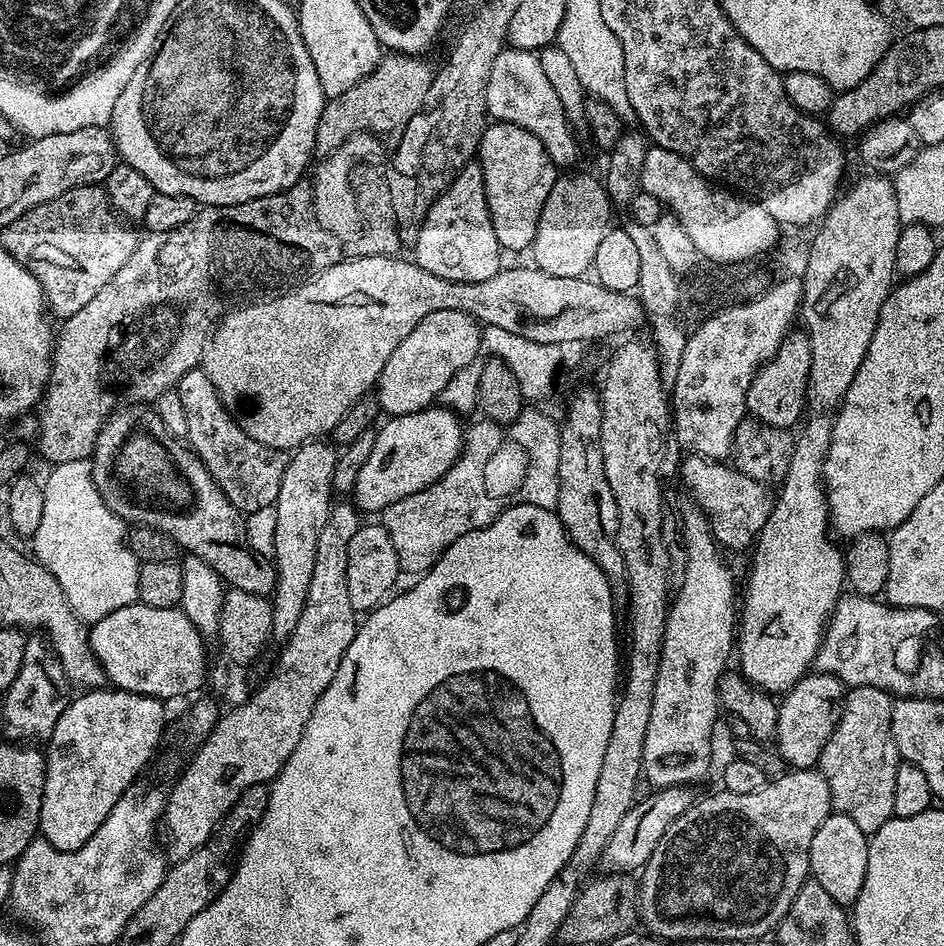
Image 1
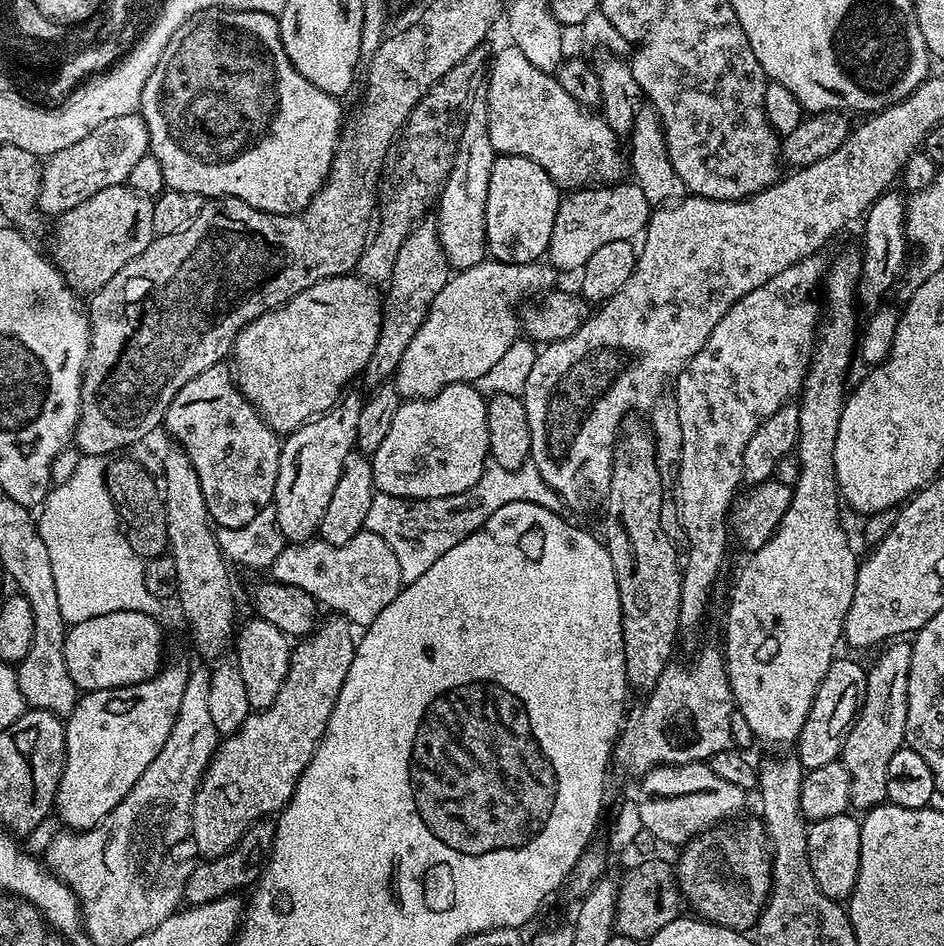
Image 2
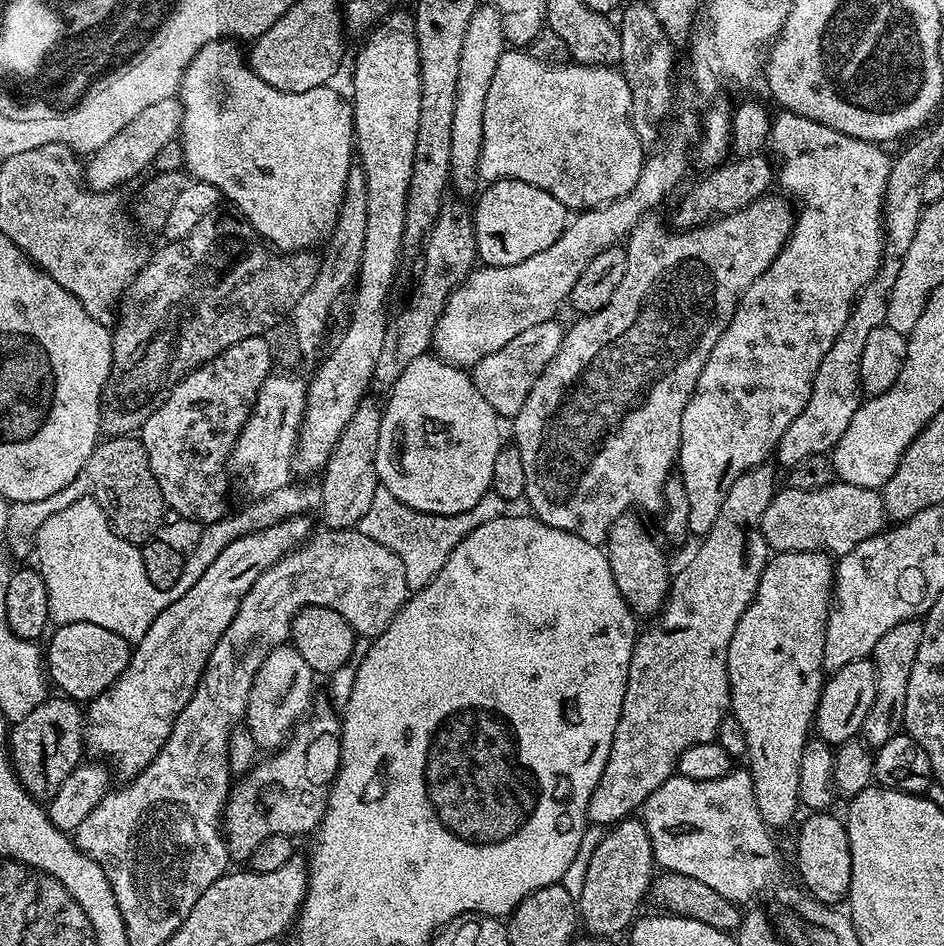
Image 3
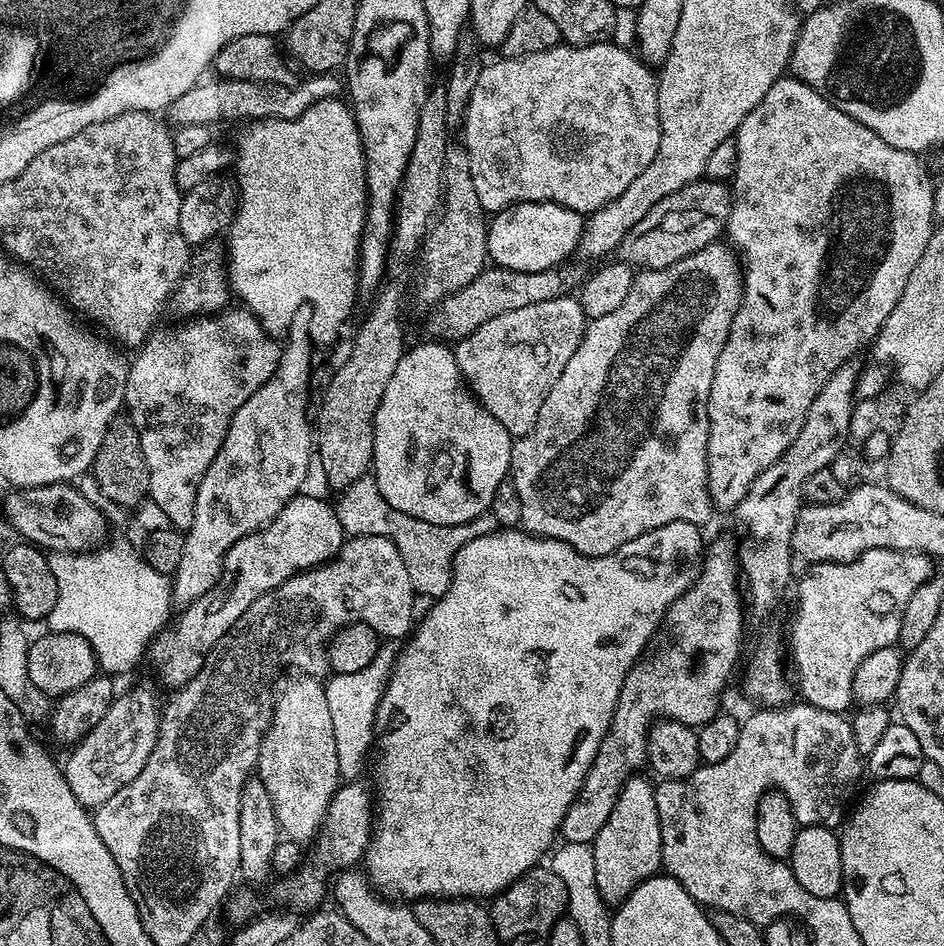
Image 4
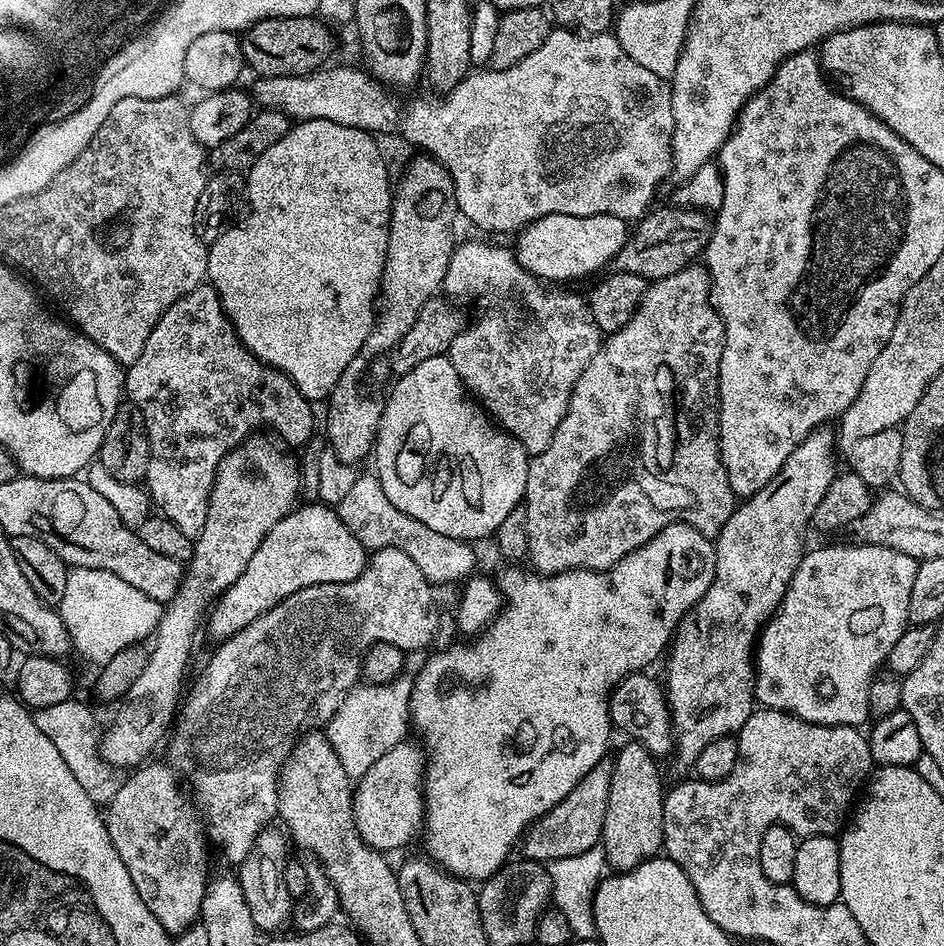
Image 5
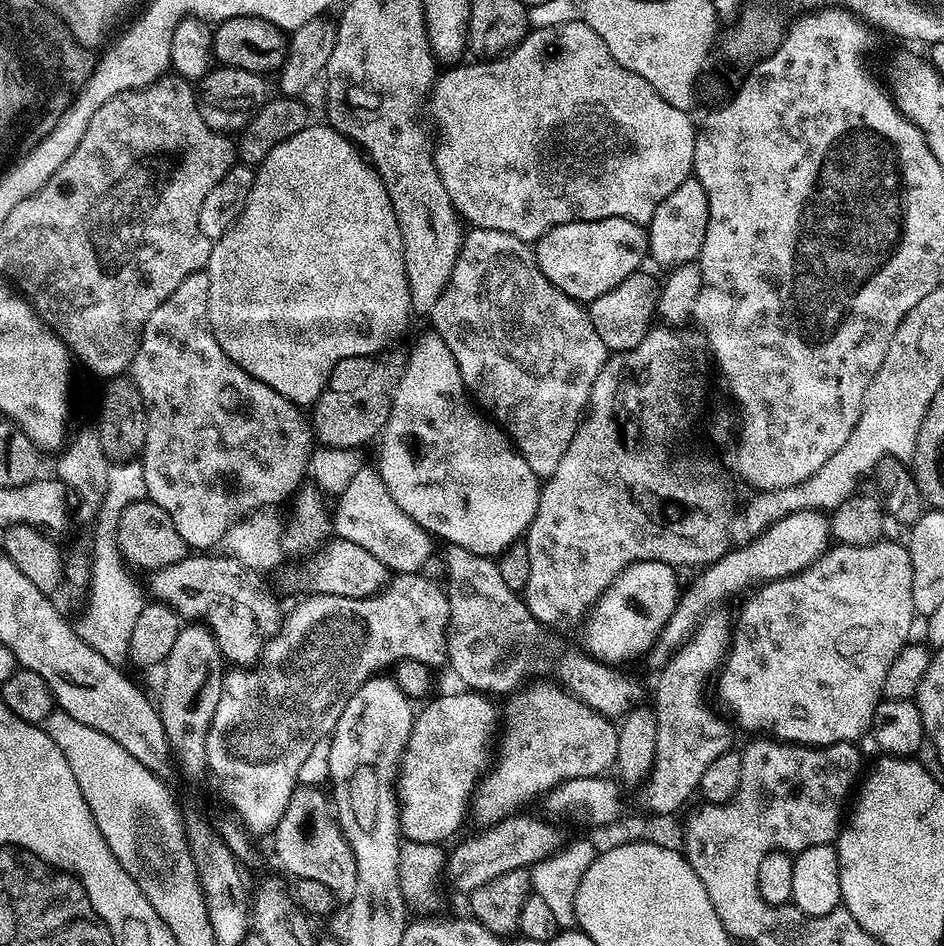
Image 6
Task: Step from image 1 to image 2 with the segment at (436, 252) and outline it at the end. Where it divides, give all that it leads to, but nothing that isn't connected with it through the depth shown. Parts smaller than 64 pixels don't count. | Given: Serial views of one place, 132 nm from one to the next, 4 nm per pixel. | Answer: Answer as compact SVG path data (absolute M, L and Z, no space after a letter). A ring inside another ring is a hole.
M476 94L468 101L465 110L464 129L454 154L453 168L438 197L438 207L434 212L438 238L453 269L478 266L488 256L486 242L486 194L490 190L490 170L498 153L490 142L490 114L488 101Z

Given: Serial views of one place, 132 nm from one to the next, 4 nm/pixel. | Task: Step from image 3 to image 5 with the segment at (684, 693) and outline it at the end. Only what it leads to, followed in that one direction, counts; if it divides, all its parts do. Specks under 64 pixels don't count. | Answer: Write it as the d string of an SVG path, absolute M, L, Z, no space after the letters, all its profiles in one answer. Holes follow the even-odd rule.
M605 758L598 761L554 806L549 812L541 816L522 837L523 855L530 860L551 862L558 858L574 858L574 854L582 854L586 850L597 847L604 835L604 819L606 818L606 802L610 798L610 778L612 777L612 760Z

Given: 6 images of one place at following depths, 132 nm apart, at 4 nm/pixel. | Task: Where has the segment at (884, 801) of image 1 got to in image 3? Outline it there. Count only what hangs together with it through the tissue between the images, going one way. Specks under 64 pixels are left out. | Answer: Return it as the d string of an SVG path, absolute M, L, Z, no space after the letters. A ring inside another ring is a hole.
M919 619L898 622L894 630L886 630L874 646L871 661L876 668L876 693L874 706L866 714L862 729L862 739L873 749L881 748L890 738L901 735L906 714L906 686L910 686L910 670L914 670L914 658L918 658L918 646L924 633L923 623Z

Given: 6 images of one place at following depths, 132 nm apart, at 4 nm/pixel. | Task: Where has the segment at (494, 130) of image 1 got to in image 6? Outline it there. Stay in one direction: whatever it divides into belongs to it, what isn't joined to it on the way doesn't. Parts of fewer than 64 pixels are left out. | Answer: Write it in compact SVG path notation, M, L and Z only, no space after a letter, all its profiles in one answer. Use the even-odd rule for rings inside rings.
M602 218L601 220L579 220L562 226L554 226L545 236L535 241L536 261L546 274L546 278L558 290L562 290L572 300L591 302L606 290L614 290L618 282L622 282L630 274L641 267L640 264L648 256L648 234L641 225L630 222L626 218Z

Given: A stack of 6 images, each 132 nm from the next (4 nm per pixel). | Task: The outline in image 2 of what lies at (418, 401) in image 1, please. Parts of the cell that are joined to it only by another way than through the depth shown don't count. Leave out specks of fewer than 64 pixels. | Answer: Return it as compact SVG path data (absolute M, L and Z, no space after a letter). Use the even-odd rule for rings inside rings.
M485 258L478 266L461 268L455 274L449 275L446 286L438 290L438 298L430 302L430 310L422 326L418 326L418 334L410 338L410 346L406 346L406 354L402 354L402 362L394 377L396 389L400 391L401 397L433 396L451 384L472 384L481 378L482 374L486 374L492 366L497 365L502 354L506 353L521 335L522 320L518 309L525 303L524 296L530 295L531 292L543 294L549 291L555 285L552 283L555 282L556 276L558 277L557 269L547 262L504 264L501 260L491 258Z

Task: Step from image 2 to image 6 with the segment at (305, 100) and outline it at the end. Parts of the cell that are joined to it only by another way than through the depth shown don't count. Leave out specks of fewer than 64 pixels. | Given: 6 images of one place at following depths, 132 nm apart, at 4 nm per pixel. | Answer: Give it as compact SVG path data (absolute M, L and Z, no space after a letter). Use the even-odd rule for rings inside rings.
M309 123L308 127L298 130L294 138L286 138L282 146L274 146L274 150L266 154L266 158L255 169L255 173L254 186L250 190L250 198L242 214L232 223L230 230L226 230L222 239L212 245L212 253L206 269L210 278L208 321L218 346L222 346L225 354L238 366L242 366L242 370L266 382L266 386L278 390L278 394L290 398L295 404L312 406L329 387L328 379L331 378L332 371L343 360L352 360L355 356L372 358L385 351L395 341L392 339L407 326L408 316L413 315L404 265L402 230L398 226L394 206L390 206L390 194L386 194L386 186L375 168L361 149L340 132L334 131L327 123Z

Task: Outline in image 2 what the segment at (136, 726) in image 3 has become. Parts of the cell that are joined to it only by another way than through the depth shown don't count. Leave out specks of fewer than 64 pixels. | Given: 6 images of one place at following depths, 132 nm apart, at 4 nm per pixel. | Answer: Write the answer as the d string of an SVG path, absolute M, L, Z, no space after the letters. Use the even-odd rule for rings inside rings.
M168 662L146 682L85 692L77 699L64 725L66 758L54 809L65 829L88 832L97 828L130 794L134 782L158 758L158 750L166 746L166 738L174 730L189 671L189 665Z

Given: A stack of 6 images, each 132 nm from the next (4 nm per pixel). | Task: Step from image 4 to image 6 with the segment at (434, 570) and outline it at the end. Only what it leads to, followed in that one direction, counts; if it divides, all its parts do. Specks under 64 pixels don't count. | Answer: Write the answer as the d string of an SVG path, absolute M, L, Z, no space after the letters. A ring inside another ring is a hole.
M363 466L358 470L334 502L336 508L334 504L331 521L335 535L362 546L362 550L370 550L370 554L374 554L374 558L393 573L420 572L423 564L431 558L433 537L396 505L375 467Z

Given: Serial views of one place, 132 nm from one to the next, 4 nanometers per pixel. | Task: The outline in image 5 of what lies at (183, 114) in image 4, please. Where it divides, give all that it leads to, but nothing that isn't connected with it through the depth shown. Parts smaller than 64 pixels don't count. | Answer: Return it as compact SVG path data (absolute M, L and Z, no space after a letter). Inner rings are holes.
M325 66L309 76L261 76L250 88L250 95L261 109L286 114L292 122L329 120L342 126L361 128L369 134L376 134L379 128L399 118L400 104L392 97L395 95L363 67L332 67Z

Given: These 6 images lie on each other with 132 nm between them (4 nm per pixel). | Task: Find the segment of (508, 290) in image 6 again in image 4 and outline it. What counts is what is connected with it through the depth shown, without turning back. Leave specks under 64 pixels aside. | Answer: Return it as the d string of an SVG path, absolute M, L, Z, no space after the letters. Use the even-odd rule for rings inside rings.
M572 296L554 298L550 302L538 302L534 306L526 306L522 310L510 310L498 318L490 318L478 330L471 332L465 340L455 345L456 361L464 383L468 385L473 396L480 405L514 438L525 436L538 422L538 410L542 410L542 402L546 402L546 394L550 394L550 386L566 370L566 362L570 362L570 354L578 350L584 337L586 317L579 299Z

